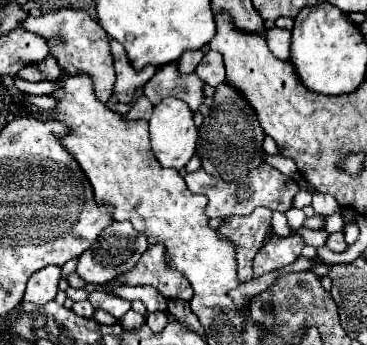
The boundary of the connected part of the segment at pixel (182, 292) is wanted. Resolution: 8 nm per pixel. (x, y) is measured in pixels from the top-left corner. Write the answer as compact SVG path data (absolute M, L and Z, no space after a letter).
M153 244L153 252L145 252L143 258L137 262L137 266L127 272L125 276L119 276L109 284L109 288L129 284L129 286L153 286L159 290L165 298L179 298L179 300L191 300L193 290L187 282L187 278L179 270L171 270L165 262L165 248L161 244Z

